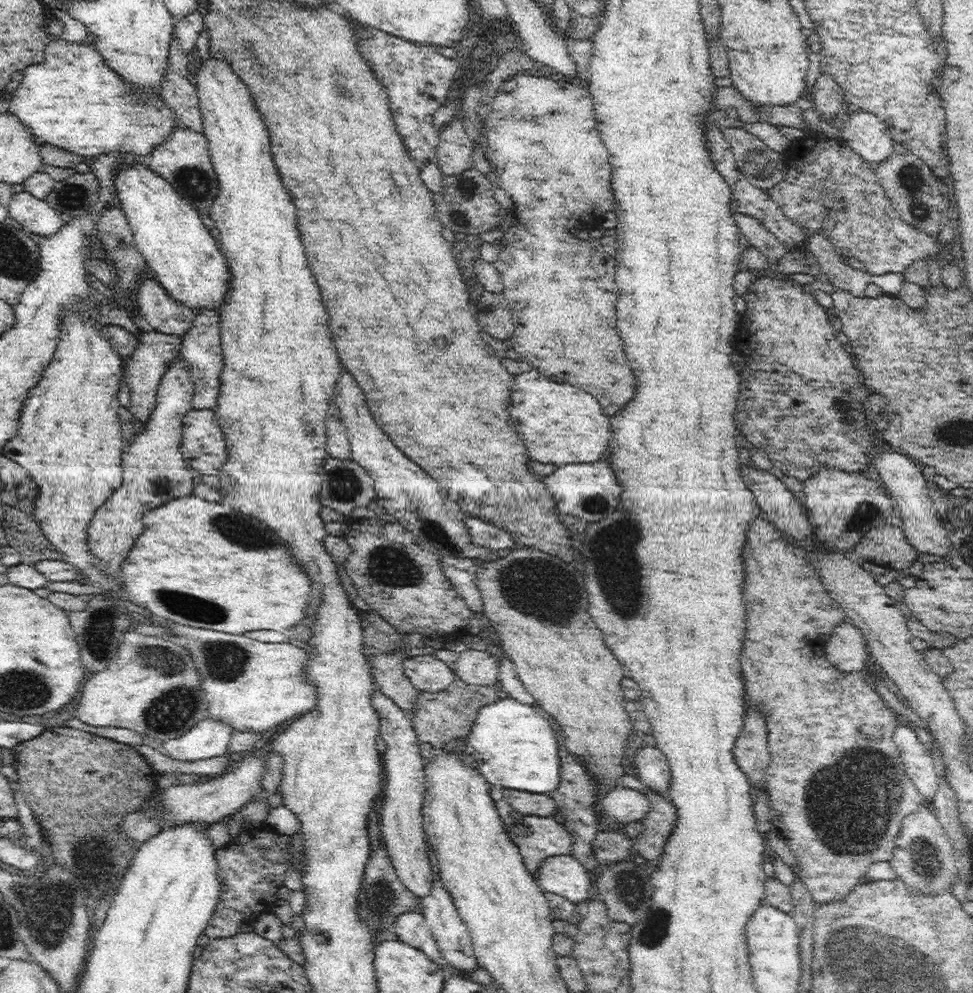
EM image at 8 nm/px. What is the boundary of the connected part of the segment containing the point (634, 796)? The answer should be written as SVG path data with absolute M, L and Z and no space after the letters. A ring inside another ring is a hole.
M620 787L608 794L604 800L608 812L618 819L618 822L628 824L643 818L652 810L650 795L640 790Z

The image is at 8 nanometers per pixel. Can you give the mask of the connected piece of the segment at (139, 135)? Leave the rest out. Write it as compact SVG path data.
M50 41L44 47L44 60L26 68L24 84L20 86L12 110L32 126L32 132L42 142L54 142L68 150L86 156L148 156L175 136L182 128L180 115L164 100L161 90L154 85L144 85L116 74L108 66L104 54L94 45Z

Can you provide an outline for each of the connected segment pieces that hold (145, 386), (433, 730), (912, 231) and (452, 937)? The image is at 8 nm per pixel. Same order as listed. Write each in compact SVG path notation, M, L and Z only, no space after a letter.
M160 331L142 333L142 337L139 338L138 350L131 357L129 363L126 363L125 370L126 380L131 392L129 412L132 414L134 421L138 420L140 424L144 425L151 424L157 406L156 391L158 383L165 371L167 362L181 350L182 343L183 335L180 334L166 334Z
M452 665L454 669L454 680L452 686L448 690L438 692L438 694L419 693L420 704L418 704L418 712L416 712L416 718L413 719L414 728L418 733L418 740L422 744L430 744L432 748L438 748L438 750L448 751L456 746L464 746L468 744L468 738L470 738L470 732L476 722L478 711L487 704L496 702L498 698L498 687L486 684L469 684L464 681L462 677L455 674L455 665Z
M814 135L812 140L805 137L804 142L794 140L786 150L785 165L784 180L770 189L772 199L790 219L804 223L808 234L826 229L836 251L842 256L856 256L870 274L905 276L918 260L927 261L950 249L940 236L902 220L879 183L871 162L841 141Z
M433 857L431 858L431 865L433 867L434 878L430 888L431 894L421 899L423 918L426 920L426 923L428 923L428 926L432 928L440 949L444 952L450 965L464 970L475 969L477 967L477 962L473 954L468 927L465 926L465 923L457 912L452 894L446 889L444 881L441 879L438 872L437 863L434 862Z

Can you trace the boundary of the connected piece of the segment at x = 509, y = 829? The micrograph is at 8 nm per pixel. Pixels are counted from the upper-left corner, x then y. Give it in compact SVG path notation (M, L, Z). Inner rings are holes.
M504 798L493 800L493 805L501 822L504 824L508 840L518 849L525 867L536 883L539 882L540 870L542 870L546 860L554 856L572 855L574 844L572 834L570 834L570 831L568 831L564 824L558 823L554 817L541 817L518 812Z

